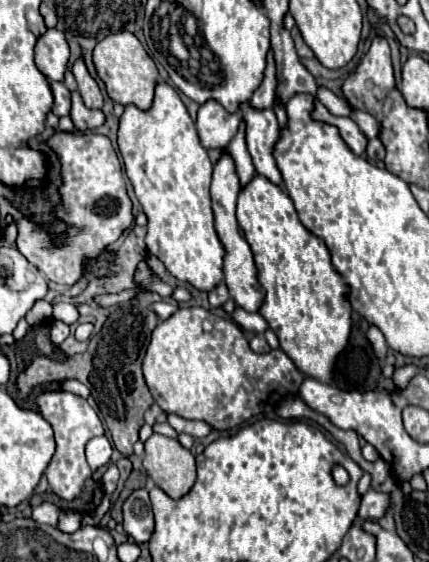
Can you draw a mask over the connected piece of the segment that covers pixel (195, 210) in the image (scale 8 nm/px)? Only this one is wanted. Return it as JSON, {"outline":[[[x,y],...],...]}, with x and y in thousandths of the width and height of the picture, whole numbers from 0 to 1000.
{"outline":[[[366,148],[361,180],[347,198],[329,198],[315,187],[291,190],[291,201],[277,219],[277,265],[315,351],[324,354],[343,383],[338,436],[347,450],[371,457],[408,496],[441,504],[478,521],[497,518],[520,496],[520,457],[524,457],[524,440],[510,429],[497,404],[497,375],[492,375],[492,351],[487,351],[497,294],[487,286],[478,262],[464,251],[455,219],[445,215],[441,198],[417,176],[408,158],[399,158],[389,148]]]}

